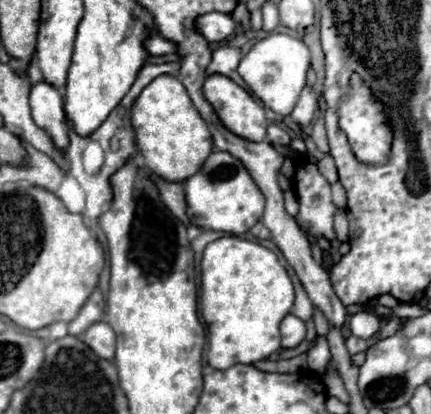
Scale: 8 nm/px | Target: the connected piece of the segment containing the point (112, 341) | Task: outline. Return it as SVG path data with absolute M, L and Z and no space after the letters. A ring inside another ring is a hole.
M98 321L96 325L90 325L84 333L84 337L80 337L98 357L104 359L112 359L114 357L114 349L116 349L116 333L114 329L104 323Z

